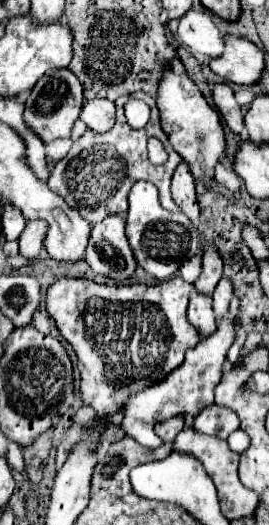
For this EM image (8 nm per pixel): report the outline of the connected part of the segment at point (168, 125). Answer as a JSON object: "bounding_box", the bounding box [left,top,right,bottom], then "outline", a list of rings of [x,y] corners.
{"bounding_box":[157,62,225,186],"outline":[[[173,62],[163,64],[163,76],[157,88],[157,106],[161,112],[161,126],[169,134],[171,146],[189,164],[195,178],[205,186],[213,186],[213,166],[223,156],[225,138],[217,110],[213,110],[195,82],[187,74],[177,74]]]}

